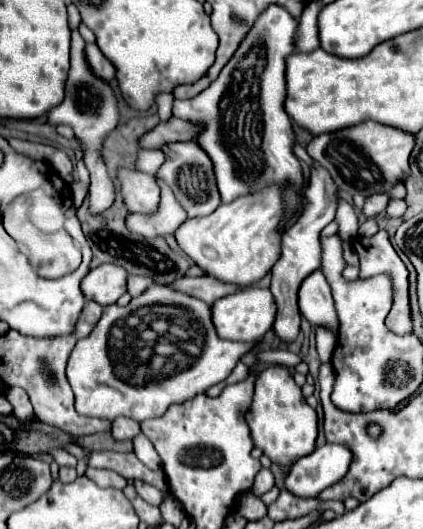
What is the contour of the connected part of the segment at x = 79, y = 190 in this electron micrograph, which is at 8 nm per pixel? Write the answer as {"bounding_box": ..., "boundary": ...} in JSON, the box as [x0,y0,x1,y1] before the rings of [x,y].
{"bounding_box":[70,160,90,208],"boundary":[[[80,160],[78,166],[76,166],[76,172],[78,172],[78,182],[74,182],[70,188],[72,188],[72,200],[74,200],[74,206],[80,208],[82,200],[86,198],[86,192],[88,192],[88,184],[90,184],[90,178],[88,178],[88,170],[84,166],[84,162]]]}

